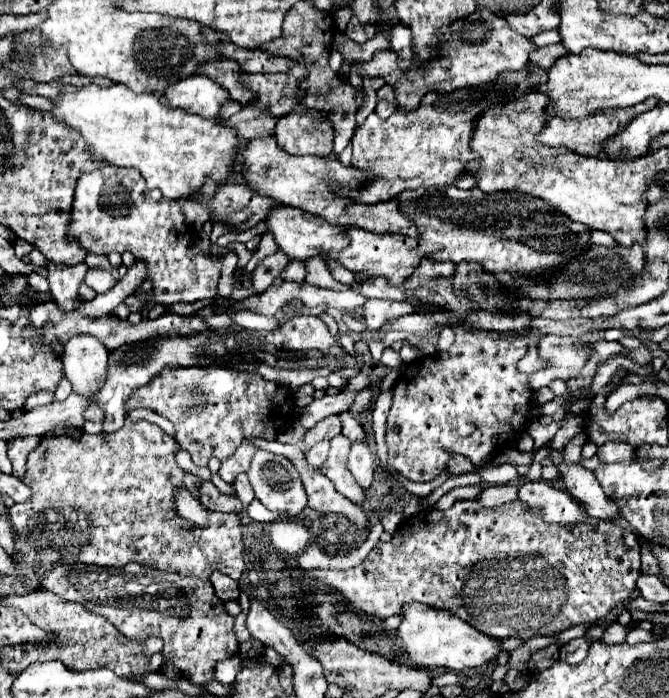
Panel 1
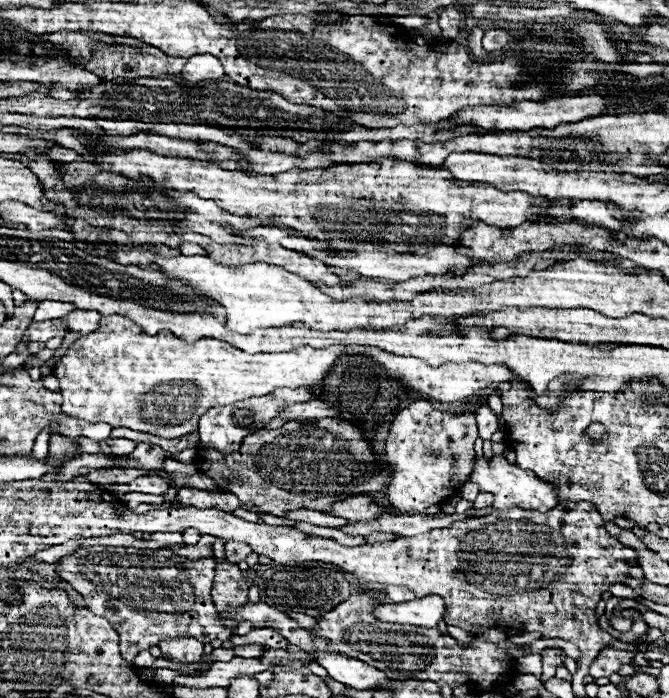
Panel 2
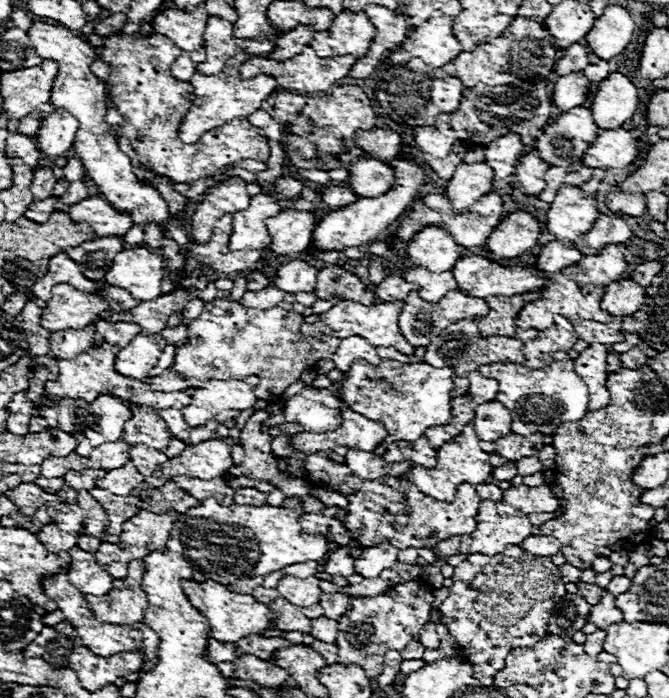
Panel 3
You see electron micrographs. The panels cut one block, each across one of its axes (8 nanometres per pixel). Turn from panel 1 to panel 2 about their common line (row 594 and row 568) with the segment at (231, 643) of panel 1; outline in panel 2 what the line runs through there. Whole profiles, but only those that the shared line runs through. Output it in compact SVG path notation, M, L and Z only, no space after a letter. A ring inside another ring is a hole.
M88 546L64 556L56 566L60 578L72 584L86 606L116 628L120 634L120 652L128 662L132 662L138 652L166 638L196 638L202 644L210 644L216 638L224 642L232 636L232 632L220 624L210 598L216 572L214 558L188 560L168 548L136 550Z

